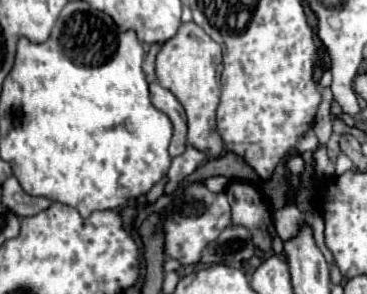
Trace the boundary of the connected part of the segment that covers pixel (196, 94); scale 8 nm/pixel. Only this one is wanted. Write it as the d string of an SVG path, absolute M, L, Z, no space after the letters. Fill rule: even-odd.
M195 22L179 26L179 32L163 44L155 58L157 82L171 90L177 100L183 104L189 124L187 142L209 156L219 156L223 150L221 136L215 132L215 110L219 104L219 84L217 84L217 66L221 62L221 46Z

